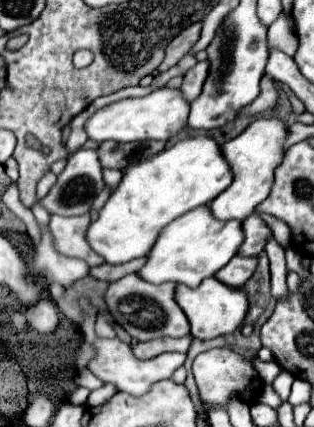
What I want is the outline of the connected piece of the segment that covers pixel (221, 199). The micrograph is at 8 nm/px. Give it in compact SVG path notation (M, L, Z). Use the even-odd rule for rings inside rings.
M258 118L240 136L236 136L234 140L230 140L222 146L222 152L234 170L234 180L210 204L212 214L218 216L218 220L246 220L250 214L254 214L256 206L262 200L266 200L266 196L270 194L270 188L274 184L274 168L278 168L278 164L282 164L282 156L286 152L286 148L284 148L286 136L288 136L288 124L284 120Z

